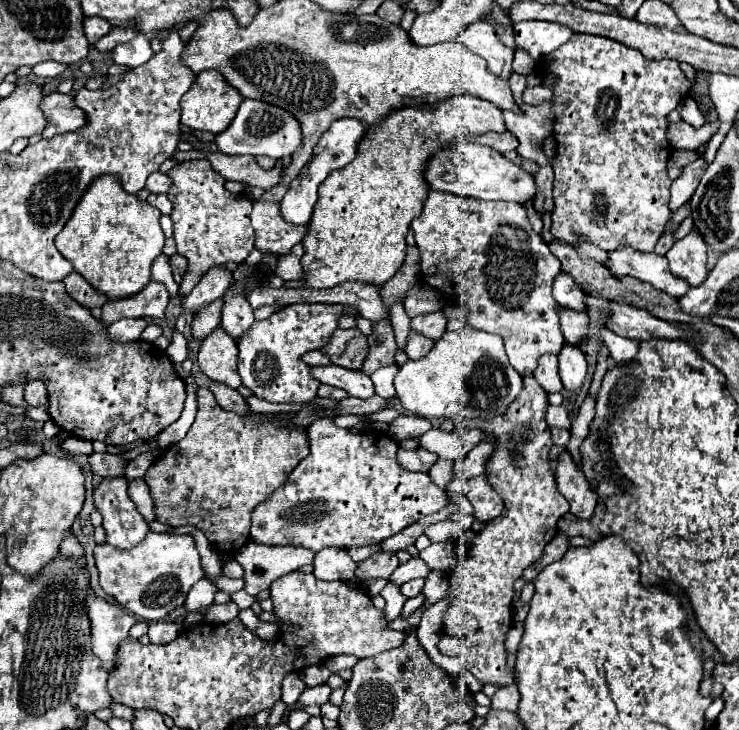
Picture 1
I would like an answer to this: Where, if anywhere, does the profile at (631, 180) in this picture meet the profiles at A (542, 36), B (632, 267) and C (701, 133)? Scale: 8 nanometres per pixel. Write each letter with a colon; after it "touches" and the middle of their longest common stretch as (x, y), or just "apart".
A: touches (559, 47)
B: touches (632, 247)
C: touches (667, 138)

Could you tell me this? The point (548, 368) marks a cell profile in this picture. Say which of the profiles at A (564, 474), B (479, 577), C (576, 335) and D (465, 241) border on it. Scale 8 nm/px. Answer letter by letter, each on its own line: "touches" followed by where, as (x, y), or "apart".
A: apart
B: touches (539, 384)
C: apart
D: touches (542, 356)

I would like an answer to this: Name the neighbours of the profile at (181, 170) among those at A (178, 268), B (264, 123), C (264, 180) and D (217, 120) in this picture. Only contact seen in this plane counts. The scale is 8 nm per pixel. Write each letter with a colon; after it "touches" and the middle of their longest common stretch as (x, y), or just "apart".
A: touches (186, 266)
B: apart
C: touches (214, 168)
D: apart

